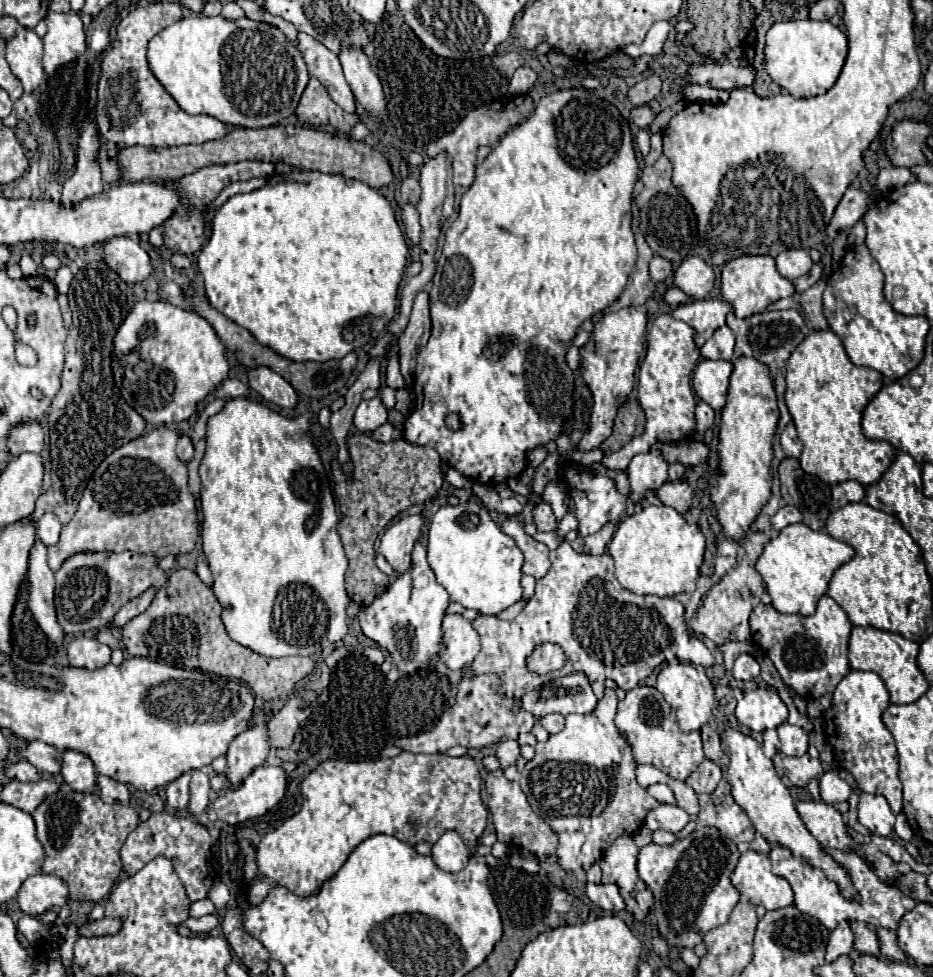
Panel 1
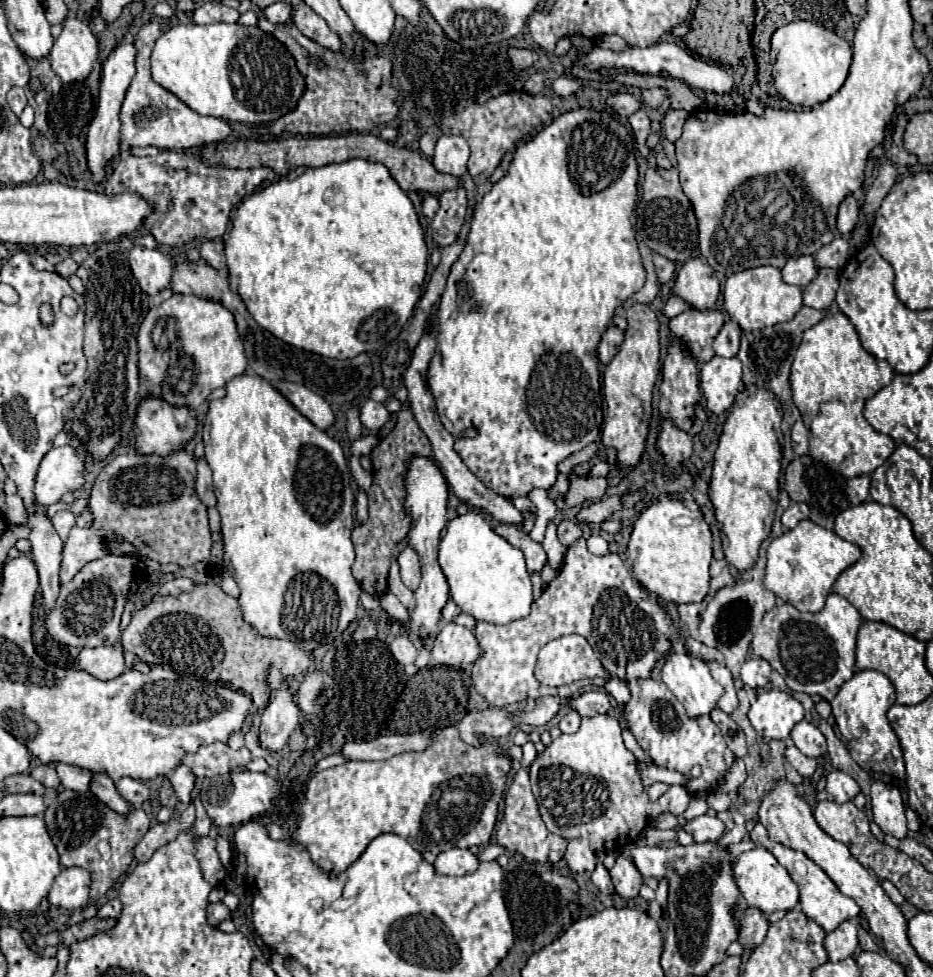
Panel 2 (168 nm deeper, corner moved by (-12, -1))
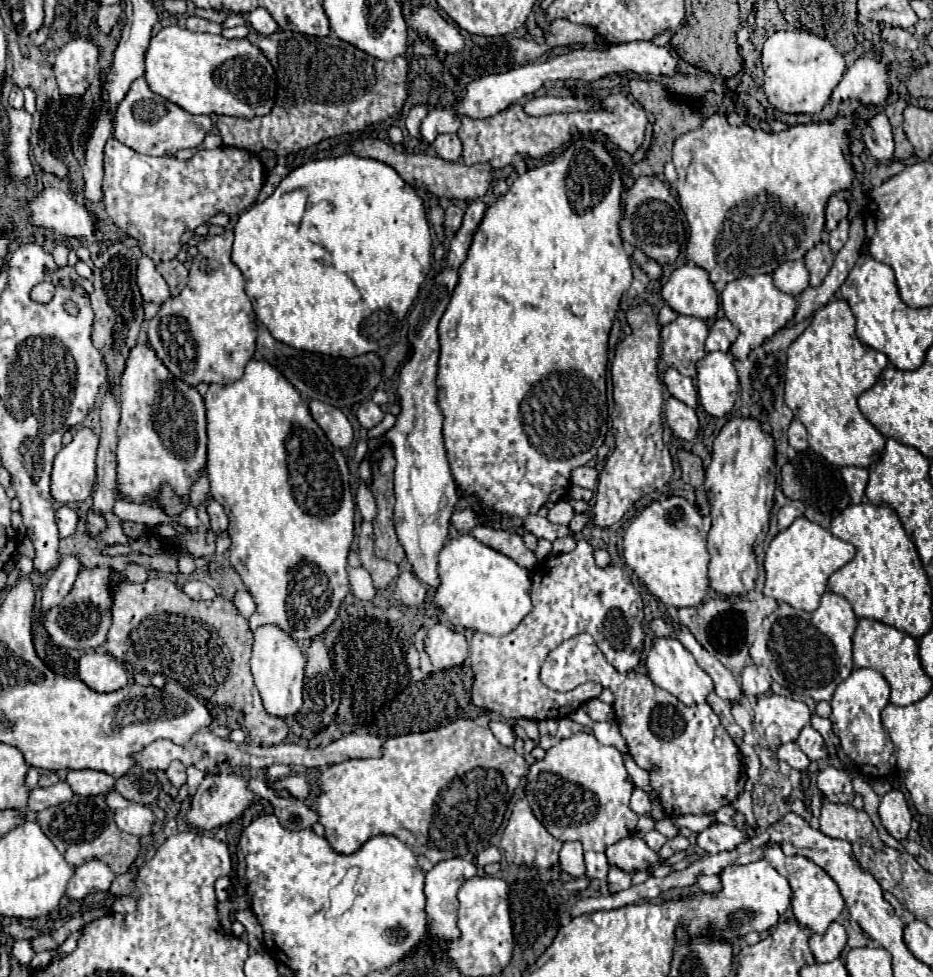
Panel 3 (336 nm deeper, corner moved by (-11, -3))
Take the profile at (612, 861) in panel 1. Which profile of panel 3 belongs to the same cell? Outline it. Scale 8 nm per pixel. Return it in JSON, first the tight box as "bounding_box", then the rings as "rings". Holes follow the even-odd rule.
{"bounding_box":[608,867,632,893],"rings":[[[612,867],[610,873],[608,873],[608,889],[610,893],[618,893],[618,891],[624,891],[624,889],[630,889],[632,885],[632,877],[630,873],[618,869],[618,867]]]}

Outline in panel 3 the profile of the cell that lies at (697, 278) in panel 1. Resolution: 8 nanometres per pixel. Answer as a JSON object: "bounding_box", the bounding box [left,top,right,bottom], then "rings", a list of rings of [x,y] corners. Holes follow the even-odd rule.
{"bounding_box":[662,263,718,319],"rings":[[[692,263],[678,267],[662,287],[664,301],[680,315],[712,319],[718,311],[718,293],[708,273]]]}

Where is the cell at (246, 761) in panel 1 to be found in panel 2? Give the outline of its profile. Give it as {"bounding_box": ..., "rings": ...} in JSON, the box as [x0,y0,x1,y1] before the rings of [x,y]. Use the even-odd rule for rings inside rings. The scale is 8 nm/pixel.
{"bounding_box":[259,665,301,751],"rings":[[[273,665],[267,667],[269,683],[269,703],[261,715],[261,731],[259,731],[259,745],[269,751],[279,751],[295,727],[299,725],[301,709],[297,705],[295,691],[291,689],[287,677]]]}

